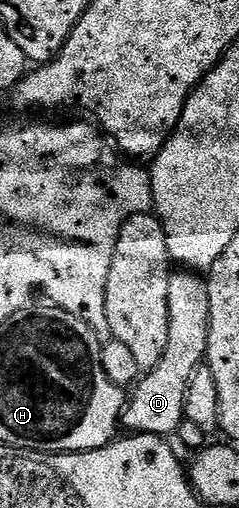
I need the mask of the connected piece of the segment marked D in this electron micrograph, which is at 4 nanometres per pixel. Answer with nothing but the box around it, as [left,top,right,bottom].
[120,268,210,436]

